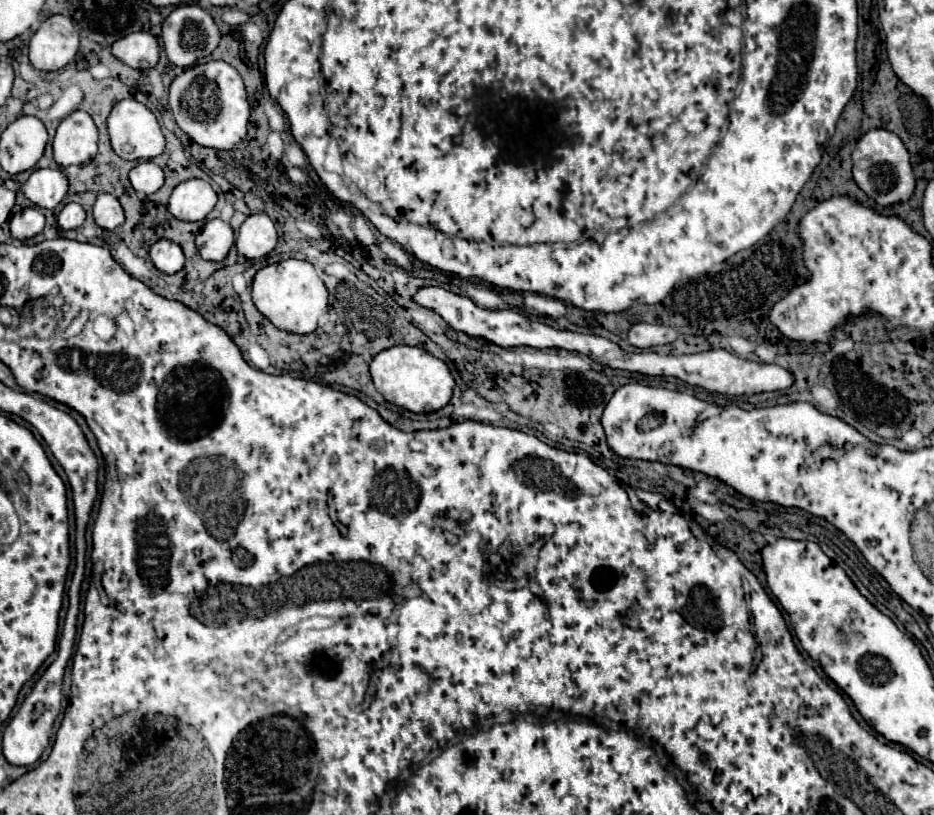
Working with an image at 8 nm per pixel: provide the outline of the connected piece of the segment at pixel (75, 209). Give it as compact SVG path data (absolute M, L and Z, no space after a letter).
M68 203L58 215L58 223L64 231L78 229L84 223L84 219L86 219L86 211L78 203Z

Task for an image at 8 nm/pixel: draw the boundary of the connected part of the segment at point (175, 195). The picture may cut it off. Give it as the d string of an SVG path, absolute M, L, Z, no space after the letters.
M188 179L174 187L168 211L180 221L202 221L216 205L218 197L204 179Z

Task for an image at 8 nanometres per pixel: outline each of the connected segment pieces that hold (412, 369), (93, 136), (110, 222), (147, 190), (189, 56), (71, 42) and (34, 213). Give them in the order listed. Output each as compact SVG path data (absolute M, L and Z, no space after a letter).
M398 345L380 351L370 363L370 375L378 393L386 401L404 407L412 413L430 413L442 409L450 401L454 389L454 377L448 365L430 355L428 351L422 351L420 347Z
M74 111L56 129L54 161L60 167L84 165L98 151L98 129L86 111Z
M110 193L98 195L92 215L94 215L96 223L106 231L114 231L116 227L120 227L124 223L124 211L122 211L118 199Z
M140 161L130 171L130 183L138 193L150 195L150 193L156 193L164 185L164 173L152 161Z
M180 5L178 9L174 9L166 21L162 23L162 43L164 43L164 51L170 63L174 63L176 67L192 67L198 61L206 59L220 41L220 31L218 25L214 23L214 19L200 7L200 5Z
M64 15L48 17L30 39L30 63L44 73L66 67L78 51L78 31Z
M36 207L14 213L10 219L10 233L18 241L26 241L26 239L38 235L42 229L44 229L44 215Z

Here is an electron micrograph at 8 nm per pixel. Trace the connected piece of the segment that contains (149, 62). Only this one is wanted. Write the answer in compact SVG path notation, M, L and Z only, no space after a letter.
M140 31L118 39L112 45L112 55L118 57L122 63L130 65L132 69L146 71L158 63L160 47L154 35Z

